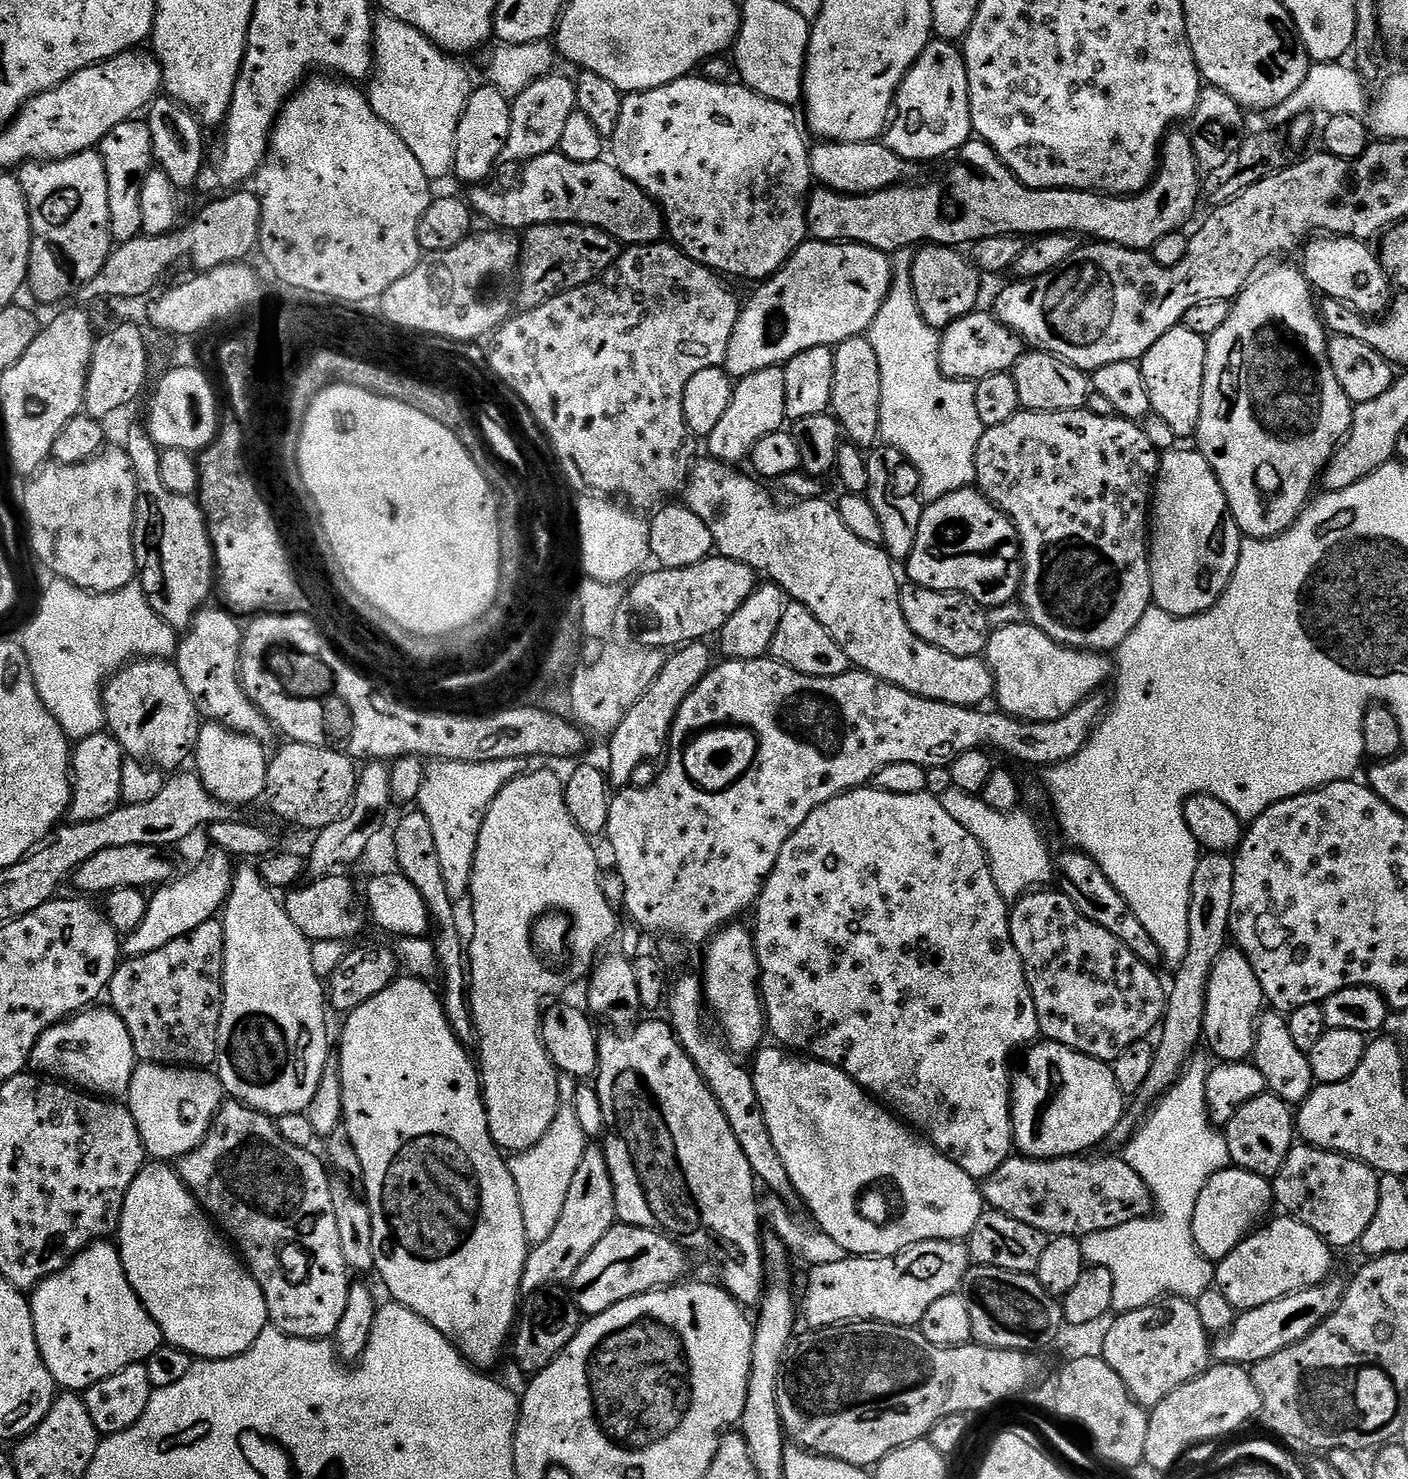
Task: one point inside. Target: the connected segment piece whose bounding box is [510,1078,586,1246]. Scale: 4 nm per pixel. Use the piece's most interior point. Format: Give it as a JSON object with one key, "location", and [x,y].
{"location":[543,1172]}

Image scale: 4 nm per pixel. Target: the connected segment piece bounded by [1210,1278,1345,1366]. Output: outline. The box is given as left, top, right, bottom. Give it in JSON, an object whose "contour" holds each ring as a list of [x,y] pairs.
{"contour":[[[1329,1278],[1313,1288],[1304,1288],[1274,1302],[1266,1302],[1266,1306],[1243,1309],[1235,1322],[1211,1341],[1211,1359],[1221,1364],[1251,1366],[1262,1362],[1262,1358],[1270,1358],[1270,1354],[1278,1354],[1278,1350],[1286,1350],[1288,1346],[1302,1342],[1302,1338],[1318,1330],[1323,1320],[1340,1305],[1344,1289],[1343,1283]]]}

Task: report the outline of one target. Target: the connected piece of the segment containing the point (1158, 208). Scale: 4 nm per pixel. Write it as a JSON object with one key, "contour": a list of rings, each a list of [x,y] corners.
{"contour":[[[1180,130],[1169,131],[1168,135],[1164,137],[1162,145],[1162,155],[1160,157],[1158,171],[1151,184],[1142,192],[1135,194],[1097,194],[1092,190],[1077,190],[1075,188],[1062,188],[1059,190],[1045,190],[1042,188],[1028,188],[1023,182],[1017,180],[1012,175],[1011,170],[1006,167],[997,156],[996,151],[990,147],[986,141],[973,138],[964,145],[962,151],[959,153],[958,159],[964,164],[956,164],[948,173],[945,174],[941,180],[936,180],[933,184],[924,184],[921,188],[904,188],[908,186],[897,186],[895,188],[887,188],[881,192],[871,192],[868,196],[842,196],[838,192],[829,192],[827,190],[816,190],[809,195],[808,198],[808,230],[815,239],[818,240],[831,240],[833,242],[851,242],[853,244],[865,244],[871,248],[878,249],[879,252],[886,252],[895,254],[899,248],[911,249],[913,246],[923,246],[929,244],[946,244],[949,246],[964,246],[969,242],[975,242],[982,238],[990,238],[991,236],[1019,236],[1021,238],[1039,238],[1050,232],[1066,232],[1075,234],[1077,237],[1091,238],[1096,242],[1103,242],[1105,244],[1117,244],[1119,248],[1135,248],[1137,250],[1151,250],[1158,242],[1158,238],[1166,238],[1166,234],[1171,232],[1181,231],[1185,226],[1184,223],[1192,216],[1192,211],[1196,208],[1196,199],[1200,196],[1200,179],[1202,173],[1196,166],[1196,155],[1192,149],[1192,137],[1187,131],[1176,132]]]}

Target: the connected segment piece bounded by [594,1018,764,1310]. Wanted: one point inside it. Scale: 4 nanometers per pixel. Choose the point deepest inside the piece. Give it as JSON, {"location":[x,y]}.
{"location":[677,1169]}

